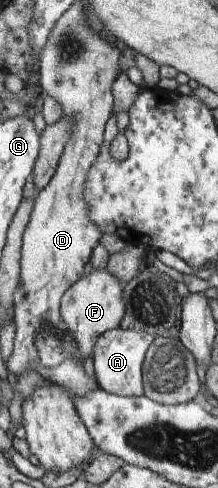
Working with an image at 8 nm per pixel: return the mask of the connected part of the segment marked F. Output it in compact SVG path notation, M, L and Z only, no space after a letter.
M94 269L91 274L81 278L64 294L60 305L61 318L64 318L68 326L70 337L77 340L79 356L85 359L93 354L96 342L105 332L120 326L124 312L123 285L107 269Z

